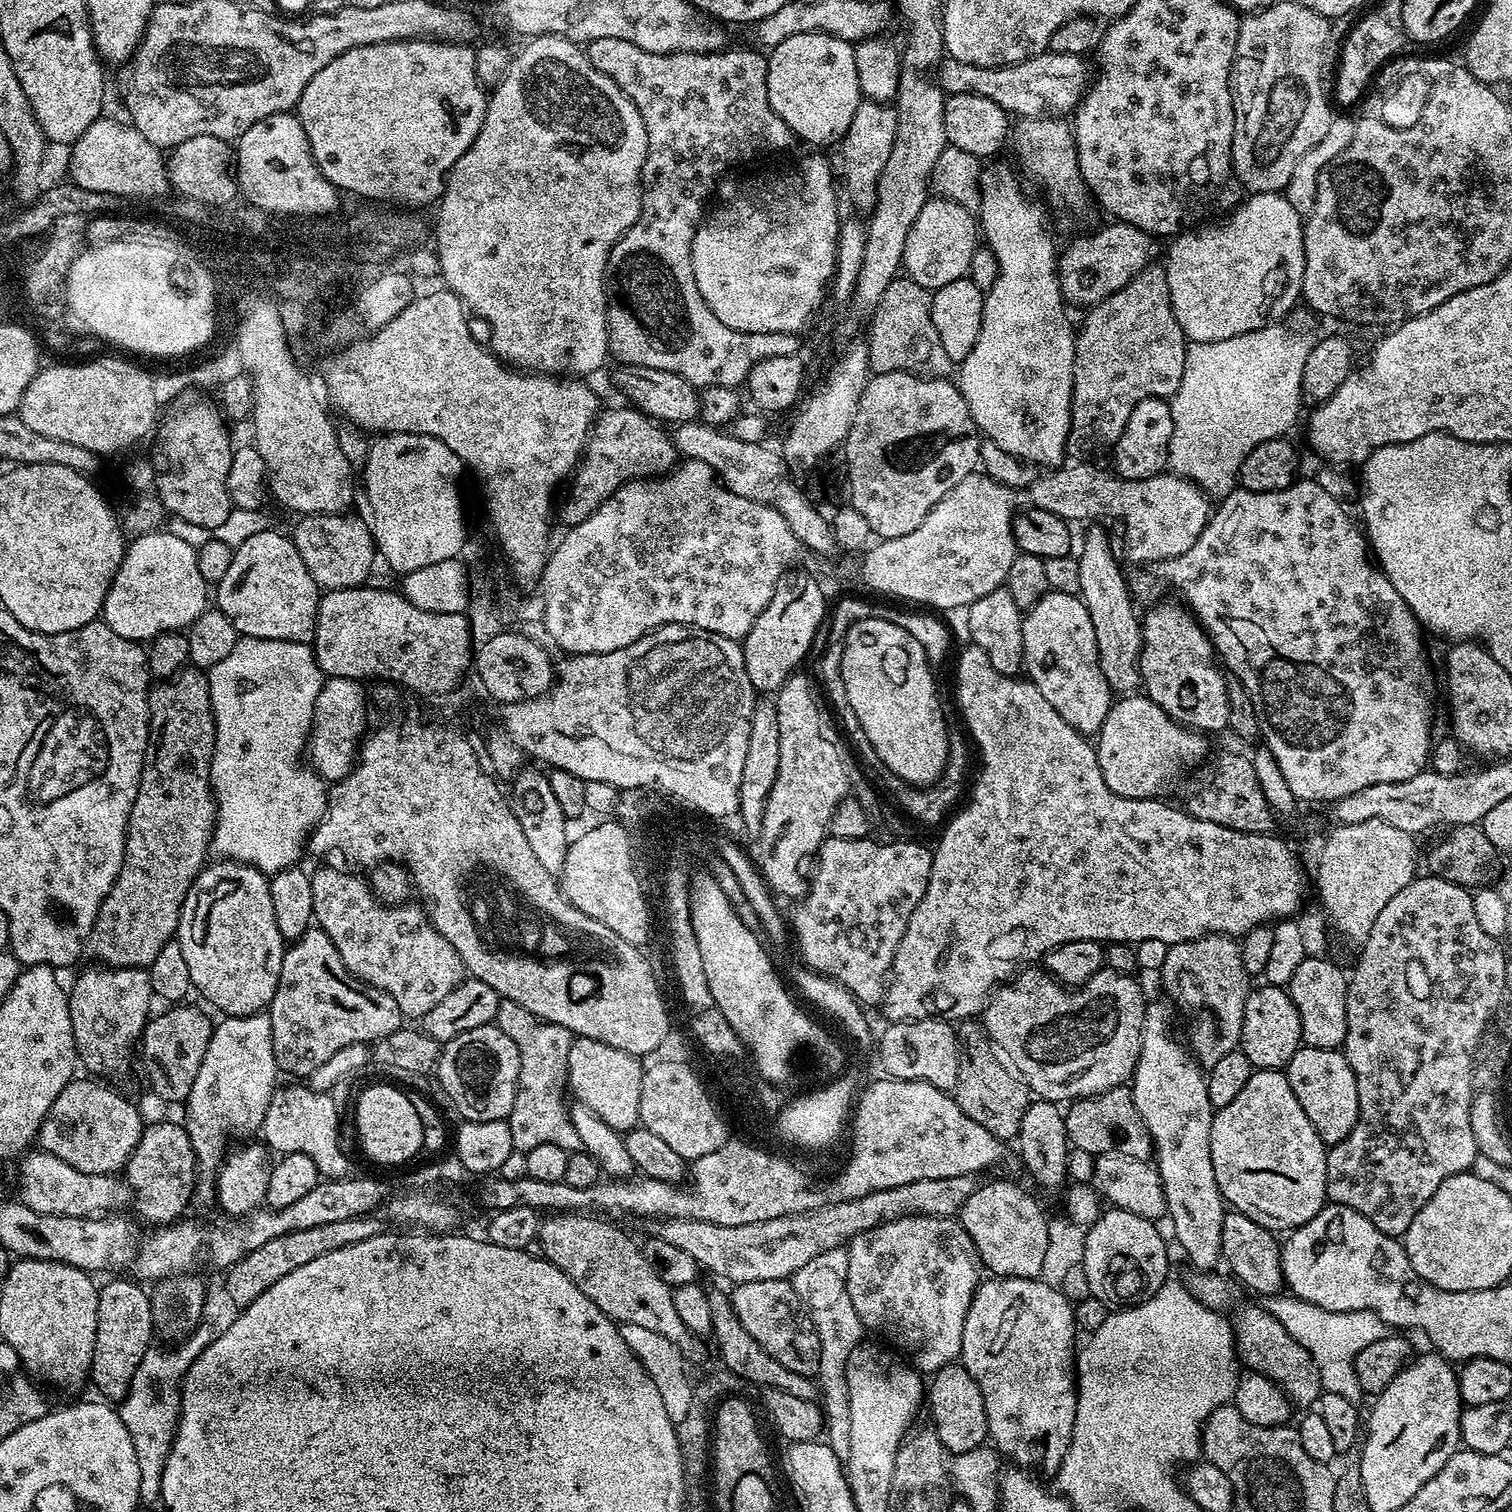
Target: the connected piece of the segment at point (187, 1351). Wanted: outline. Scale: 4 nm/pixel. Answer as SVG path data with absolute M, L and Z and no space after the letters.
M201 1322L181 1339L184 1341L177 1348L172 1348L169 1352L147 1351L134 1370L129 1392L124 1400L119 1401L118 1411L122 1418L122 1426L130 1430L130 1438L134 1442L134 1454L138 1454L140 1498L145 1505L160 1500L162 1474L180 1419L180 1390L184 1373L213 1339L214 1331L212 1332L211 1326L207 1322Z

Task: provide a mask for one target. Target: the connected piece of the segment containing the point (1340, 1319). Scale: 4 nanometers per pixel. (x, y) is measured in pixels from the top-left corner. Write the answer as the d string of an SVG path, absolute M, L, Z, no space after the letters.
M1277 1294L1267 1297L1266 1310L1314 1358L1320 1371L1320 1386L1325 1392L1342 1394L1342 1398L1359 1401L1360 1376L1356 1373L1356 1355L1367 1350L1371 1344L1376 1344L1387 1332L1389 1325L1382 1322L1375 1312L1331 1312L1318 1306L1300 1300L1291 1294Z

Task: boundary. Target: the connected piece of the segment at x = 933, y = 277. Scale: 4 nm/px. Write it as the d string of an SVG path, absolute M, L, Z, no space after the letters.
M941 196L931 197L910 228L903 250L905 275L928 291L936 291L949 282L963 279L980 242L975 215L960 203Z

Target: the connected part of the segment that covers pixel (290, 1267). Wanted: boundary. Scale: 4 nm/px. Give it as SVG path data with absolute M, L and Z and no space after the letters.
M351 1216L342 1222L326 1222L318 1226L310 1226L308 1230L294 1230L290 1234L282 1234L282 1238L270 1238L258 1250L250 1250L250 1254L241 1257L227 1269L228 1277L224 1280L224 1288L228 1291L228 1300L243 1310L253 1304L264 1291L278 1278L286 1278L298 1266L306 1266L306 1262L314 1262L314 1258L322 1258L322 1254L330 1254L330 1250L342 1250L342 1246L350 1246L354 1242L362 1242L371 1236L379 1236L385 1231L383 1219L375 1220L376 1216Z

